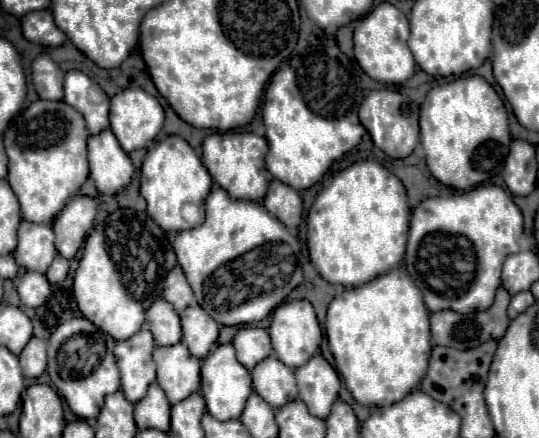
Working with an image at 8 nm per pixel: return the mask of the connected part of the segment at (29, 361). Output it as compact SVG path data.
M31 337L31 341L25 345L23 353L19 355L19 363L21 363L25 377L37 379L47 367L47 345L45 345L45 341Z

